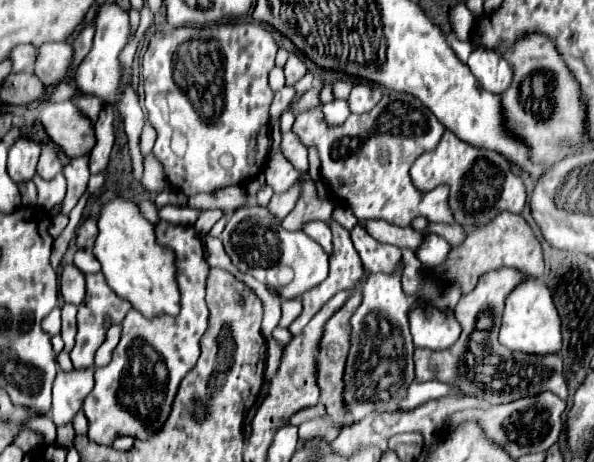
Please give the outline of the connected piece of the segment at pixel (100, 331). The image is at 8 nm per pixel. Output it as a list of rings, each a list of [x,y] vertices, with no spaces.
[[[88,274],[86,276],[86,298],[78,306],[78,334],[76,334],[76,346],[70,352],[74,368],[94,368],[94,354],[100,348],[100,344],[106,338],[106,330],[114,322],[122,322],[132,306],[128,300],[116,296],[112,288],[108,288],[108,282],[104,280],[104,274]]]

